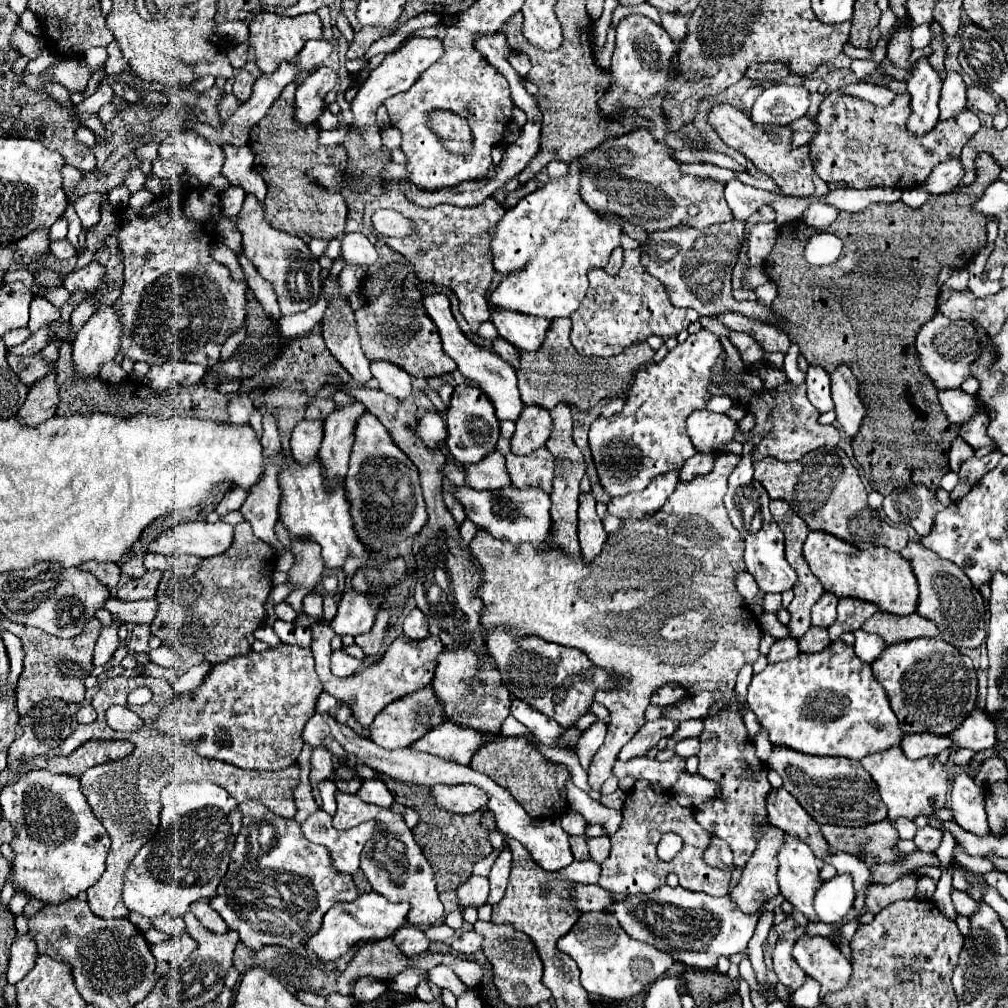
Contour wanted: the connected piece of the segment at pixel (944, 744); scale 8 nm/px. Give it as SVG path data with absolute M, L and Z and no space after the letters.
M916 733L904 735L900 741L900 749L908 759L920 759L926 755L940 755L946 749L952 749L952 739L932 733Z

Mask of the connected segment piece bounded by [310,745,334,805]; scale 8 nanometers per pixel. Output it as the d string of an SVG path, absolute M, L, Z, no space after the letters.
M322 745L320 747L314 747L312 749L312 757L310 757L310 783L312 783L312 795L316 799L316 803L320 805L320 795L318 795L318 783L328 779L334 771L334 765L332 765L332 753L326 751Z

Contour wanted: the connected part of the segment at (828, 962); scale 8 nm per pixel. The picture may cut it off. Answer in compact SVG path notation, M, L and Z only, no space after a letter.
M802 935L794 943L792 957L806 971L808 977L820 983L820 1001L828 993L834 993L848 985L852 967L826 937Z

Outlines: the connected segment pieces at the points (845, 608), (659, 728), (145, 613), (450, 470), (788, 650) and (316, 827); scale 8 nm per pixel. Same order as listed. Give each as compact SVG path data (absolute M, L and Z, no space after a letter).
M840 599L838 601L838 619L828 629L830 639L838 641L844 631L856 631L864 625L866 619L870 619L880 609L874 603L860 601L860 599Z
M670 719L646 721L640 727L640 731L620 749L618 761L630 761L630 759L646 755L652 747L658 745L662 737L670 737L676 729L678 729L678 721L670 721Z
M108 599L104 603L104 607L118 617L122 623L152 623L154 615L156 615L156 599L148 599L148 601L122 601L122 599Z
M446 462L442 472L444 477L448 477L455 485L466 485L466 476L456 464Z
M788 637L788 639L780 639L776 641L772 647L770 647L770 653L768 653L768 663L778 663L778 661L784 661L784 659L792 659L798 651L796 647L796 639L794 637Z
M318 809L300 825L300 829L308 841L328 849L334 871L354 873L360 867L360 851L368 837L374 834L376 823L369 821L348 830L338 830L332 827L332 817Z

